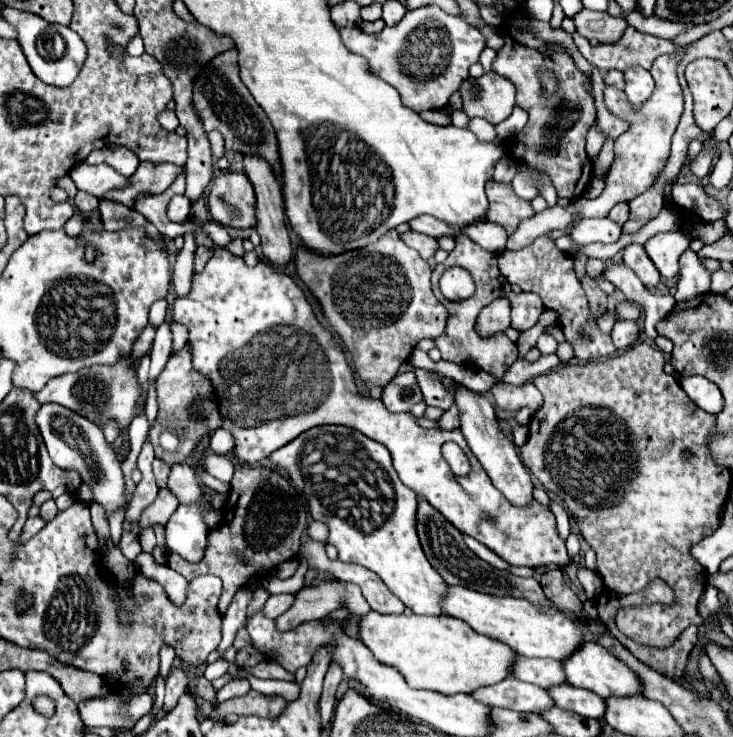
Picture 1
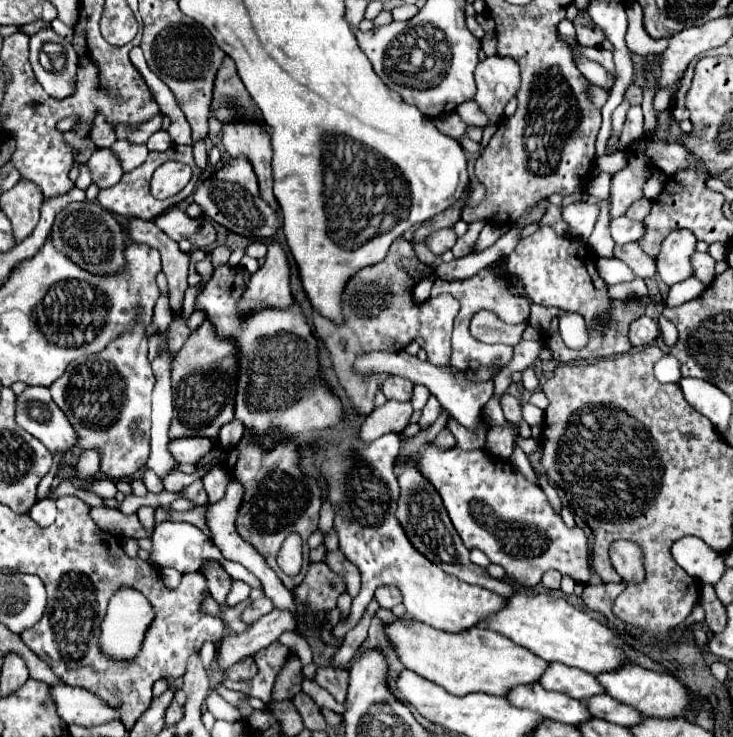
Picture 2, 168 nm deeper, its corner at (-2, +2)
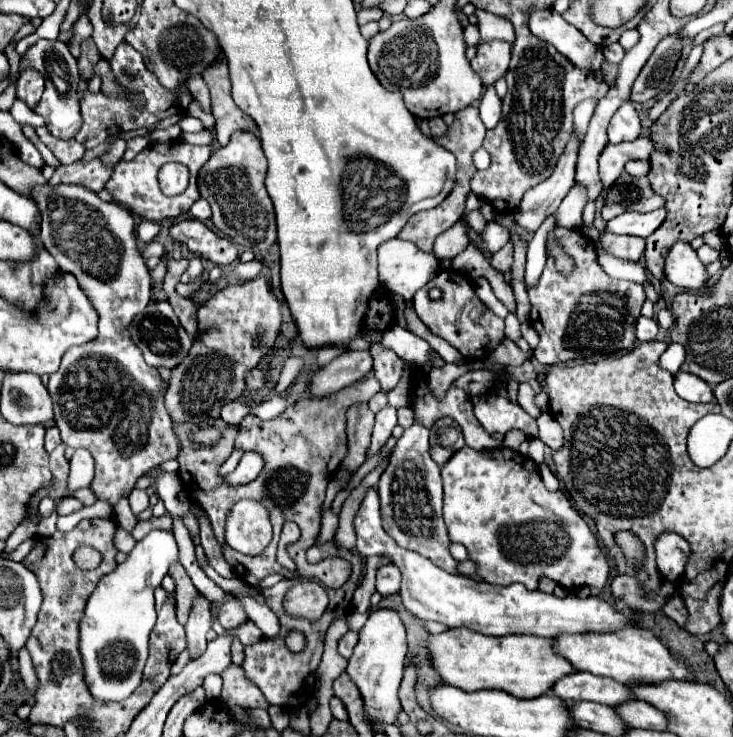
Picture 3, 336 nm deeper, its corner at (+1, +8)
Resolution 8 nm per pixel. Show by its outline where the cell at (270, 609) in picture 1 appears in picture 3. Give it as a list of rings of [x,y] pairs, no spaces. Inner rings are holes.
[[[228,597],[220,607],[218,619],[224,629],[232,629],[232,627],[238,627],[240,623],[244,623],[248,619],[248,615],[236,597]]]

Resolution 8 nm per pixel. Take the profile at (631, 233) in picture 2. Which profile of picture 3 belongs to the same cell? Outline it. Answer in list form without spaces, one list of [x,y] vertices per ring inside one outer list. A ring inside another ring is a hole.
[[[656,209],[652,213],[636,213],[636,211],[624,211],[622,215],[610,219],[606,223],[606,229],[614,235],[636,235],[636,237],[648,237],[660,223],[664,221],[664,211]]]

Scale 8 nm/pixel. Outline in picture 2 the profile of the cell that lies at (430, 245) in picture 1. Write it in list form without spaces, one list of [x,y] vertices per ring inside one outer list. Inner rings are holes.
[[[441,229],[429,237],[427,245],[435,255],[443,255],[445,251],[449,251],[455,245],[455,241],[457,241],[457,235],[453,229]]]

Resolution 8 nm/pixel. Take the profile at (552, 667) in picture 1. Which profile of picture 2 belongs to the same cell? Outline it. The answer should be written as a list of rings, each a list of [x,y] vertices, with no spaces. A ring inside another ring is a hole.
[[[551,663],[539,683],[549,691],[561,691],[579,701],[607,693],[593,675],[583,673],[575,667],[561,665],[561,663]]]

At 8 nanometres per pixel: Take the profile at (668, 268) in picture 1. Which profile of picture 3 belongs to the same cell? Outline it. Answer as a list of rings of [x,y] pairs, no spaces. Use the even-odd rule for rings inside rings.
[[[676,241],[670,247],[666,255],[664,275],[672,285],[690,291],[698,291],[708,283],[706,267],[688,241]]]

